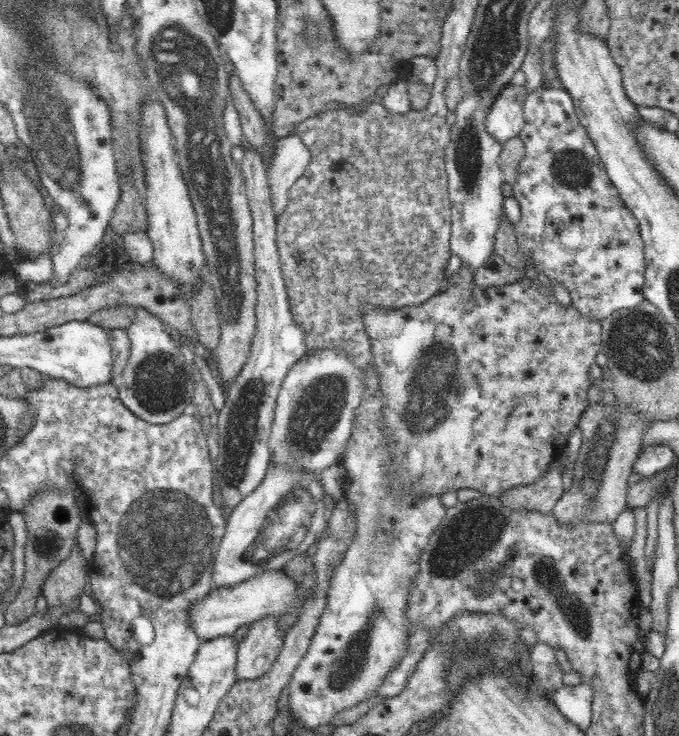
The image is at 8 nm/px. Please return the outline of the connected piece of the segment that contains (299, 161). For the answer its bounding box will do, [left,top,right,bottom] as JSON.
[267,132,309,216]

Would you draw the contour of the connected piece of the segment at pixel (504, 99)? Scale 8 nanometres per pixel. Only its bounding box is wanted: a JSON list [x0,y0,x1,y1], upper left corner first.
[486,83,528,143]

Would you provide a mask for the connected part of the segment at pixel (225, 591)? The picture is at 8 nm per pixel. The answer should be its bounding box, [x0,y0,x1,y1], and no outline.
[189,567,300,642]

